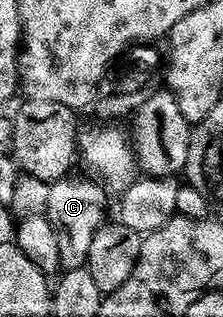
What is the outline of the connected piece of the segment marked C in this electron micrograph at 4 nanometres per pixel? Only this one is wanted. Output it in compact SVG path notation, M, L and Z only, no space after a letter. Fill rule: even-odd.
M69 175L50 184L50 196L46 198L44 216L50 219L54 235L58 235L58 259L61 270L83 269L90 255L90 242L105 224L104 204L110 200L103 185L91 176L76 177Z

